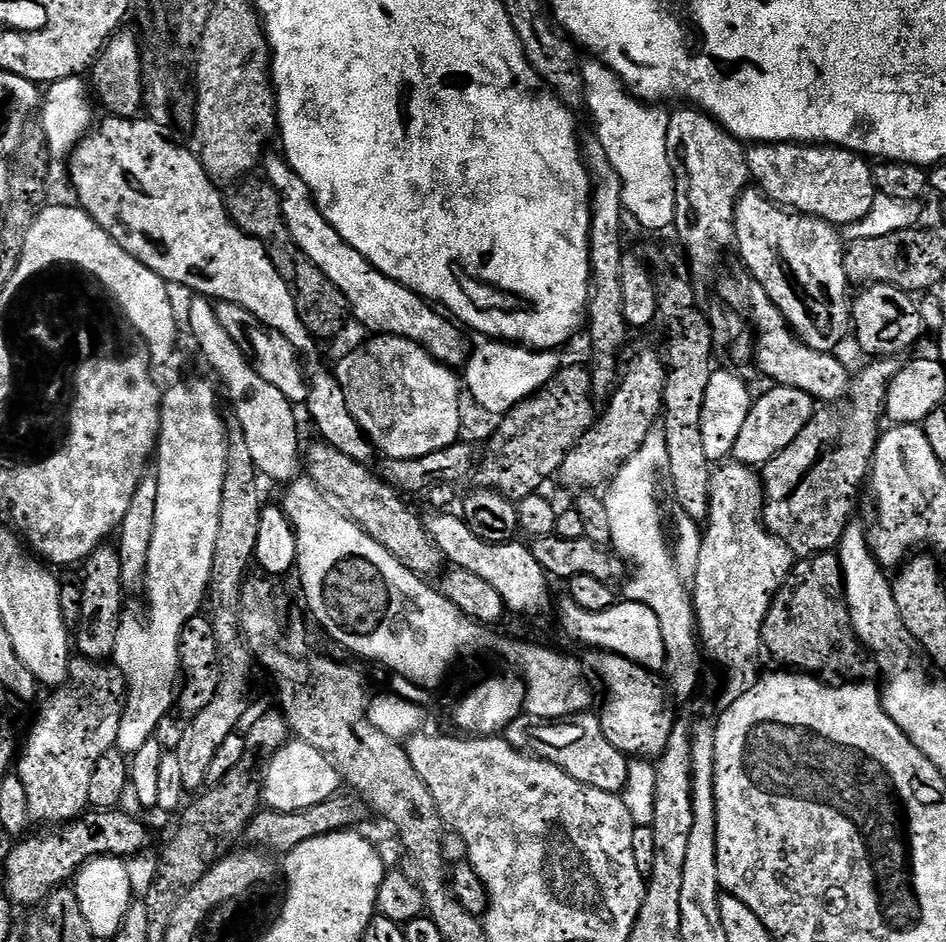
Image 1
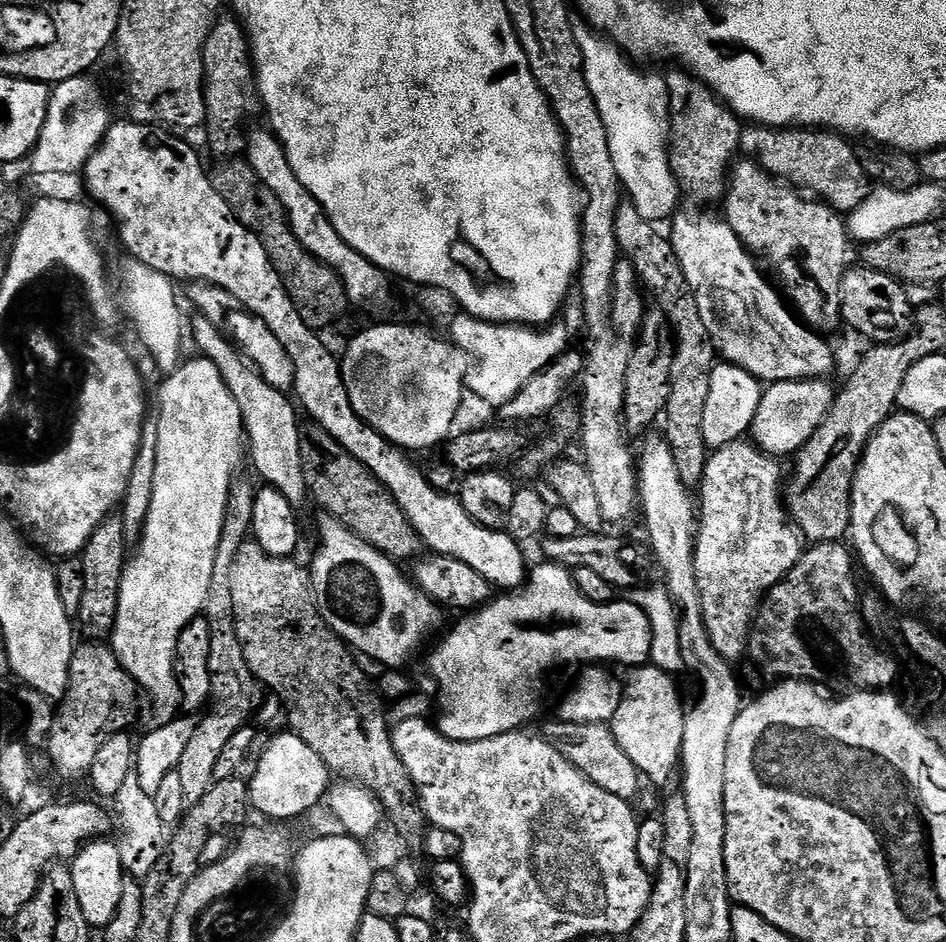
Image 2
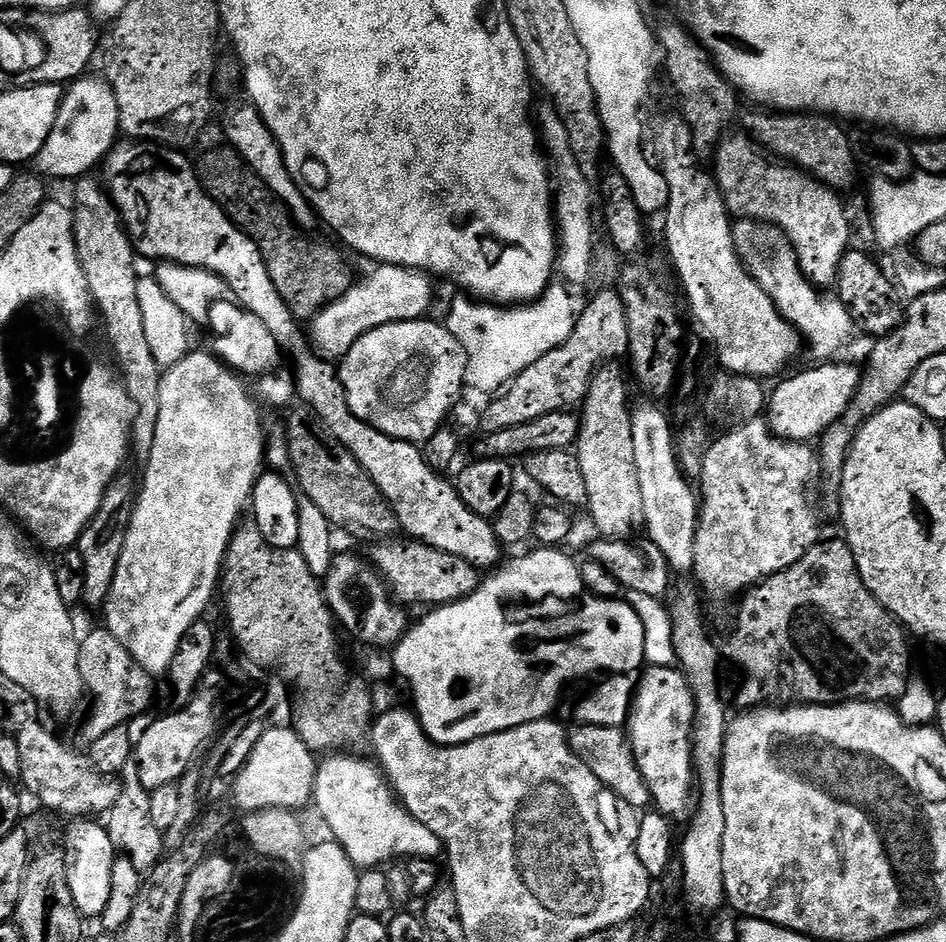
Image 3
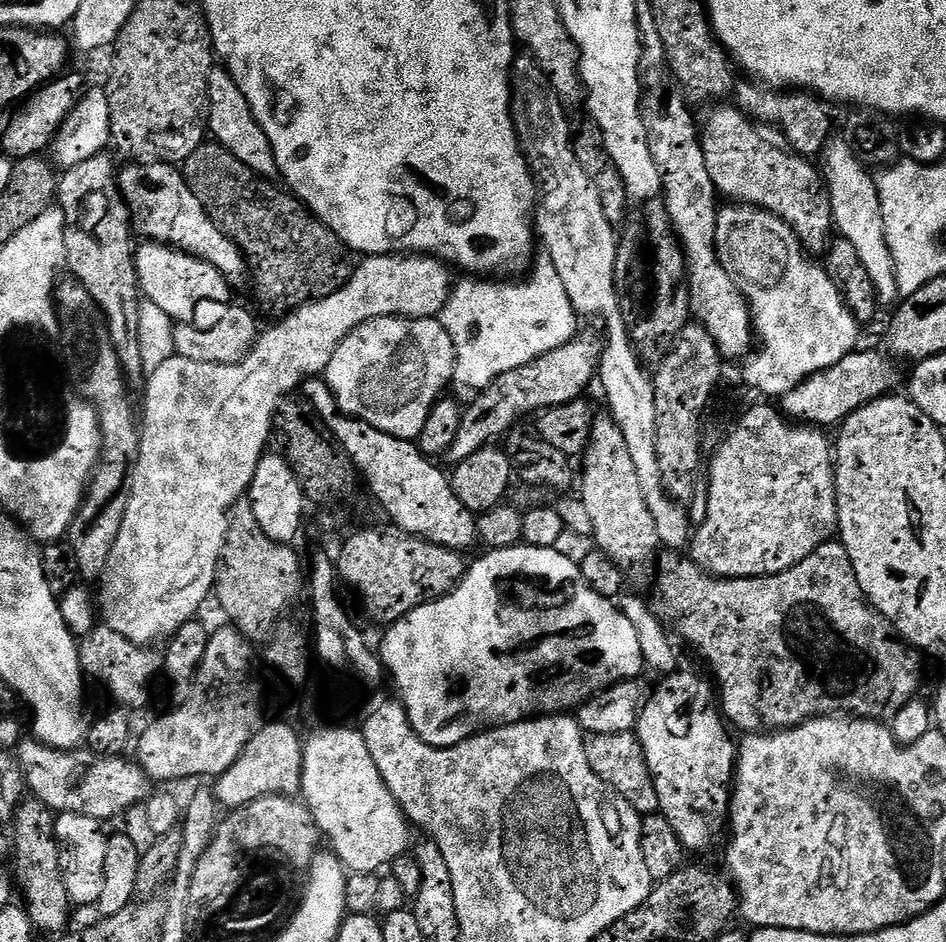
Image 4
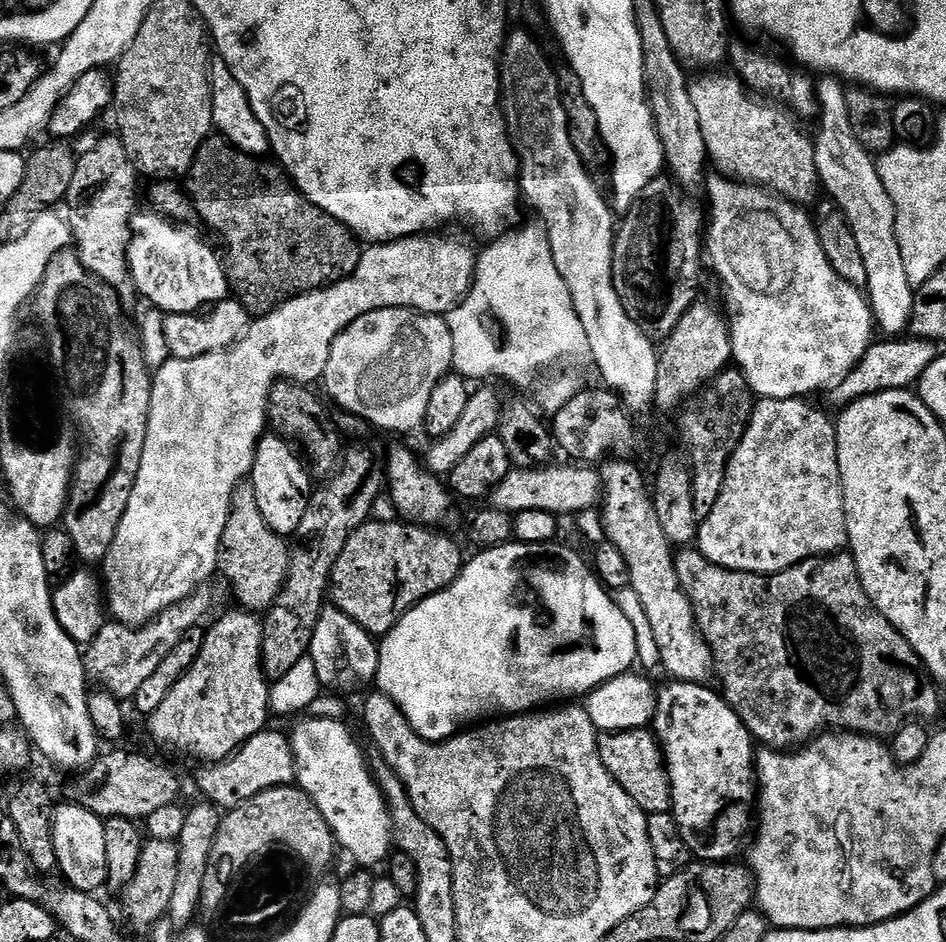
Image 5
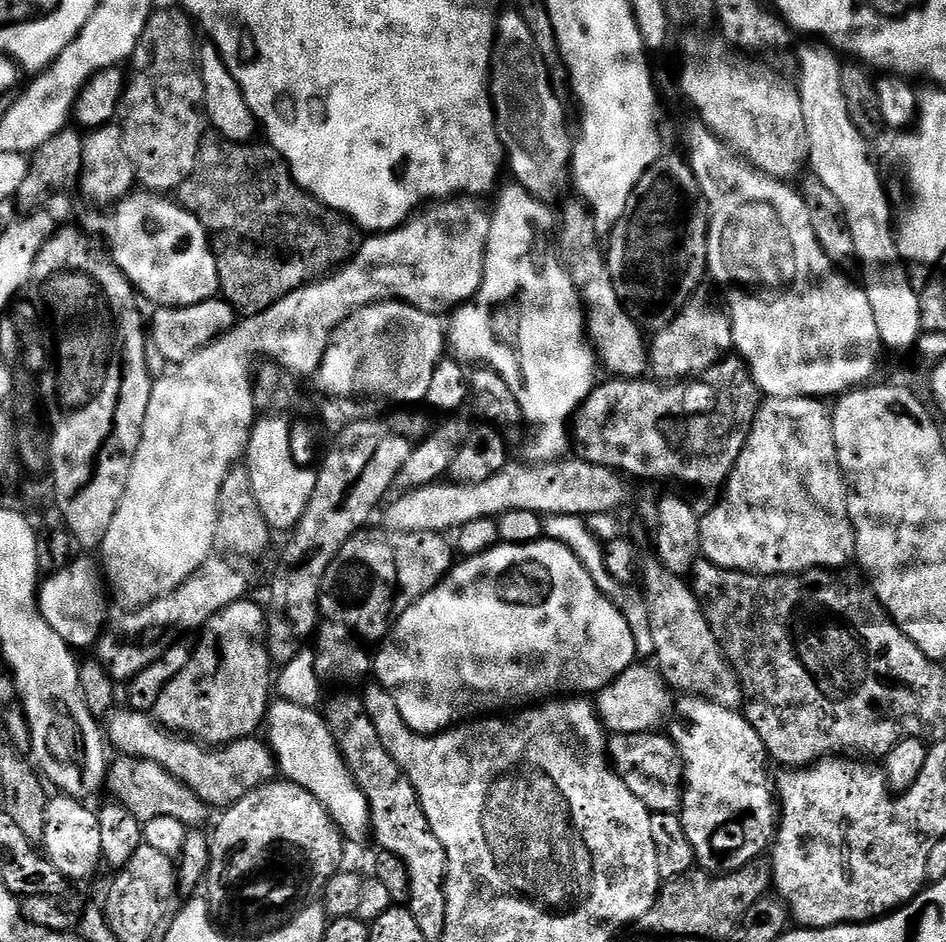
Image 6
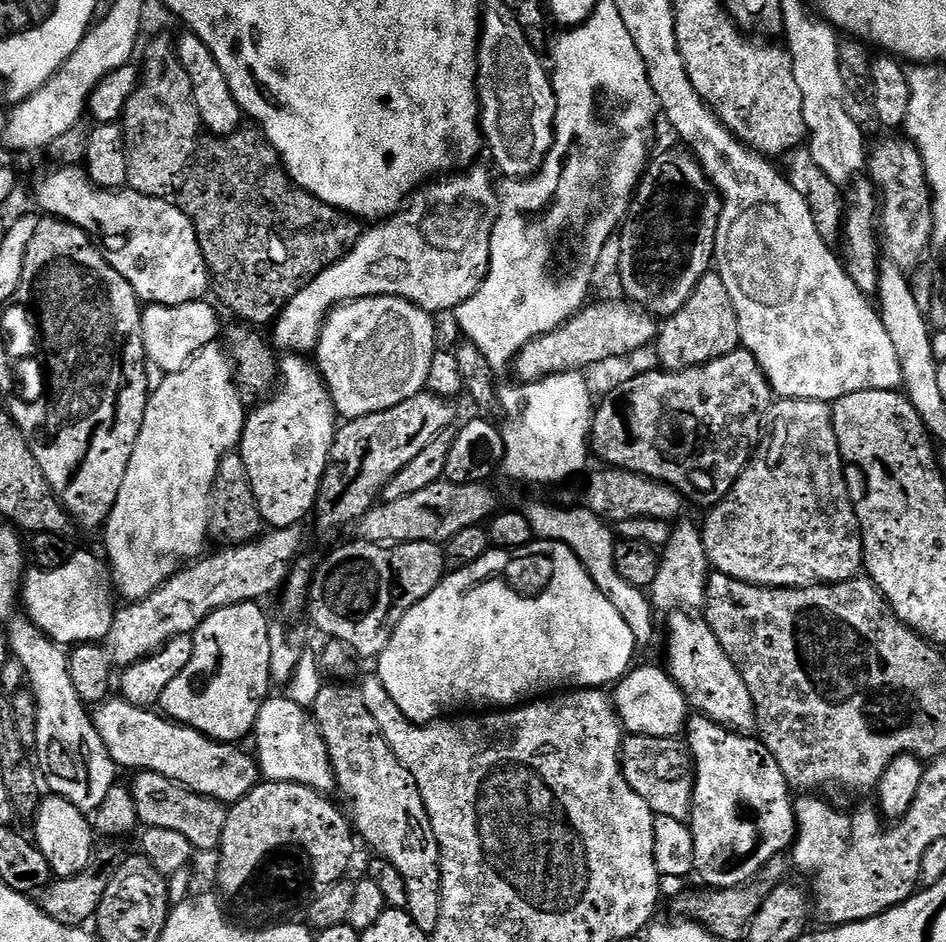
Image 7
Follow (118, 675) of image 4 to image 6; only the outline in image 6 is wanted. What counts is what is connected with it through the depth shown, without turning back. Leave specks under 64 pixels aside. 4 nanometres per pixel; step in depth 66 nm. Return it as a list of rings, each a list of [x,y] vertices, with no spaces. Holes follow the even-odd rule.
[[[210,558],[185,584],[178,586],[178,590],[141,608],[125,611],[121,620],[114,621],[115,619],[113,619],[94,648],[95,655],[104,665],[105,670],[111,674],[113,680],[127,682],[138,674],[142,674],[142,670],[146,670],[146,666],[150,666],[150,662],[158,662],[158,658],[162,658],[162,654],[166,654],[170,645],[187,637],[184,636],[187,632],[194,631],[193,633],[195,633],[197,630],[203,629],[208,620],[218,615],[226,606],[245,599],[249,595],[248,576],[236,564],[239,563],[228,558]]]

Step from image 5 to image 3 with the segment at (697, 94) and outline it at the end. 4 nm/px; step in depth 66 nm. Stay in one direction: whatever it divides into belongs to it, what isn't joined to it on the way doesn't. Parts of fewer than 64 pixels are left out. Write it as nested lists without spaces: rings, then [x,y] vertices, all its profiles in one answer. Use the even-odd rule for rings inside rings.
[[[739,135],[721,139],[714,149],[714,177],[724,196],[728,215],[736,220],[759,220],[762,224],[773,224],[784,232],[805,279],[817,289],[831,289],[849,247],[848,239],[852,236],[848,216],[836,197],[839,195],[815,176],[769,158],[747,135]]]

